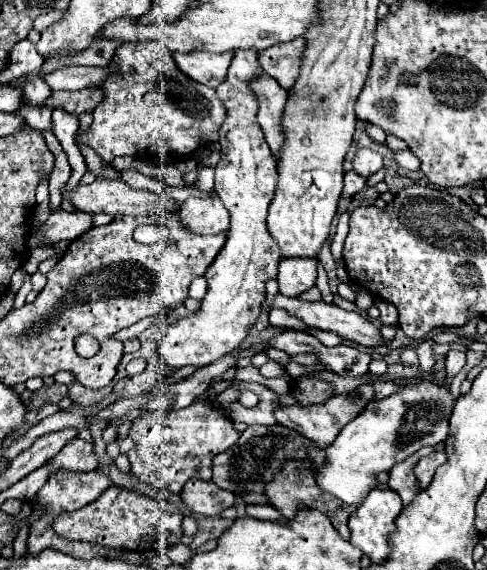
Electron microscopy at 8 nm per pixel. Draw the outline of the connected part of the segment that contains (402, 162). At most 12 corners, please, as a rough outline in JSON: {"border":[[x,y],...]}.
{"border":[[407,148],[393,152],[393,158],[405,170],[419,170],[419,158]]}

